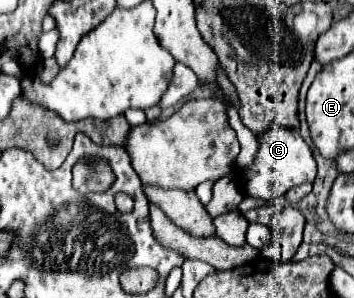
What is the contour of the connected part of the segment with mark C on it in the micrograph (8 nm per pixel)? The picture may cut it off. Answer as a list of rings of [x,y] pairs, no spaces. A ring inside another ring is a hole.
[[[270,124],[268,130],[256,138],[258,138],[258,152],[254,156],[254,162],[248,168],[240,170],[240,174],[236,174],[236,166],[232,168],[234,180],[238,184],[242,182],[240,186],[246,196],[260,198],[260,200],[274,200],[274,198],[284,196],[292,186],[314,181],[317,174],[317,164],[312,158],[312,150],[308,148],[308,144],[302,140],[302,136],[296,130],[288,130],[284,126]],[[296,164],[306,164],[302,174],[298,172],[300,168]]]

